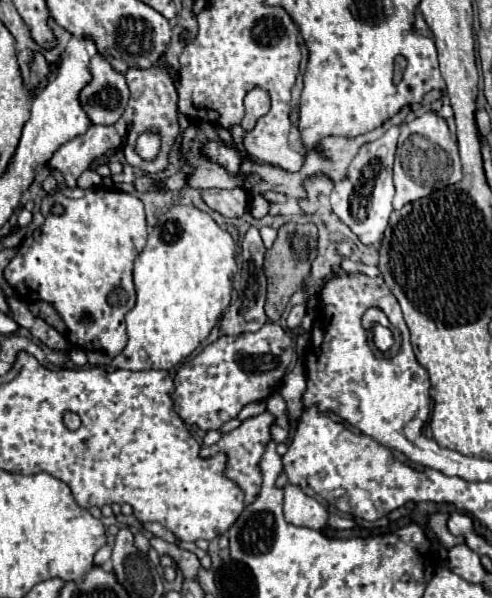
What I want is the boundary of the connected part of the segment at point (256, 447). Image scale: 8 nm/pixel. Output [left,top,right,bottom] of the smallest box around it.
[201,412,275,504]

